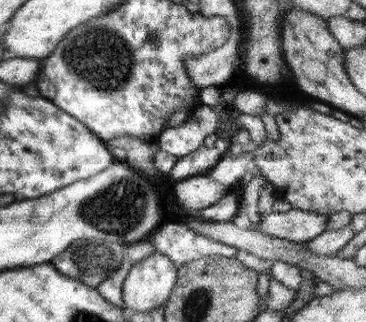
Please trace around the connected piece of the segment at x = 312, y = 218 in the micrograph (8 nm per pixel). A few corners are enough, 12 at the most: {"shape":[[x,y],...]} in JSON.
{"shape":[[291,208],[259,214],[259,230],[304,244],[328,216]]}

